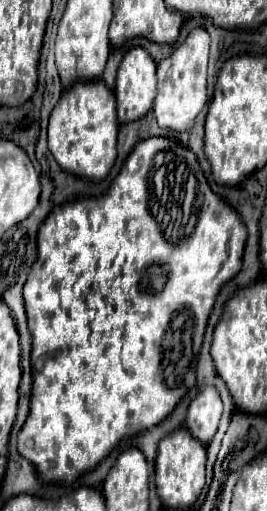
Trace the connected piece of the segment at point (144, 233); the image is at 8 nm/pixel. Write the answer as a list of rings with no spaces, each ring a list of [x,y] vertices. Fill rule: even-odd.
[[[147,138],[143,142],[139,142],[135,146],[135,150],[129,154],[129,158],[125,160],[119,176],[115,178],[115,182],[111,184],[111,188],[107,190],[105,196],[99,198],[83,198],[77,200],[73,204],[63,204],[57,206],[51,212],[51,218],[47,218],[47,222],[43,222],[43,226],[39,228],[39,246],[37,246],[37,260],[35,266],[31,266],[31,274],[27,278],[27,286],[23,288],[23,296],[25,296],[25,308],[27,308],[27,320],[29,320],[29,330],[31,330],[31,338],[33,338],[33,350],[31,350],[31,366],[33,366],[33,390],[31,390],[31,408],[29,408],[29,416],[19,432],[19,444],[17,450],[23,458],[27,458],[29,462],[33,462],[33,466],[37,468],[39,478],[43,480],[43,484],[51,484],[51,482],[73,482],[75,478],[79,478],[83,472],[93,470],[103,458],[109,456],[109,452],[123,440],[129,436],[135,436],[139,432],[145,432],[153,426],[157,426],[159,422],[163,422],[173,408],[177,406],[177,402],[189,392],[187,386],[167,386],[167,382],[163,382],[163,370],[161,370],[161,358],[163,358],[163,338],[167,332],[167,326],[171,324],[173,316],[187,310],[191,312],[193,324],[195,324],[195,334],[197,340],[193,338],[193,366],[197,362],[197,354],[203,342],[203,334],[205,334],[205,326],[209,320],[209,314],[213,310],[215,298],[223,286],[223,282],[231,280],[237,276],[237,272],[241,270],[241,258],[243,258],[243,248],[245,248],[245,226],[239,218],[239,214],[225,204],[207,184],[201,166],[195,158],[195,154],[173,142],[167,138]],[[163,150],[173,150],[175,154],[179,154],[179,162],[181,162],[181,170],[183,170],[183,180],[181,180],[181,190],[177,194],[177,210],[179,216],[175,216],[175,220],[155,220],[155,216],[149,210],[149,186],[147,186],[147,178],[149,178],[149,170],[153,166],[155,154],[163,152]]]

